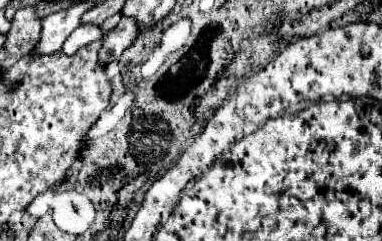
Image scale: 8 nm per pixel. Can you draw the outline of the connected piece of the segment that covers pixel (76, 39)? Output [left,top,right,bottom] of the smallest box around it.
[63,25,103,55]

